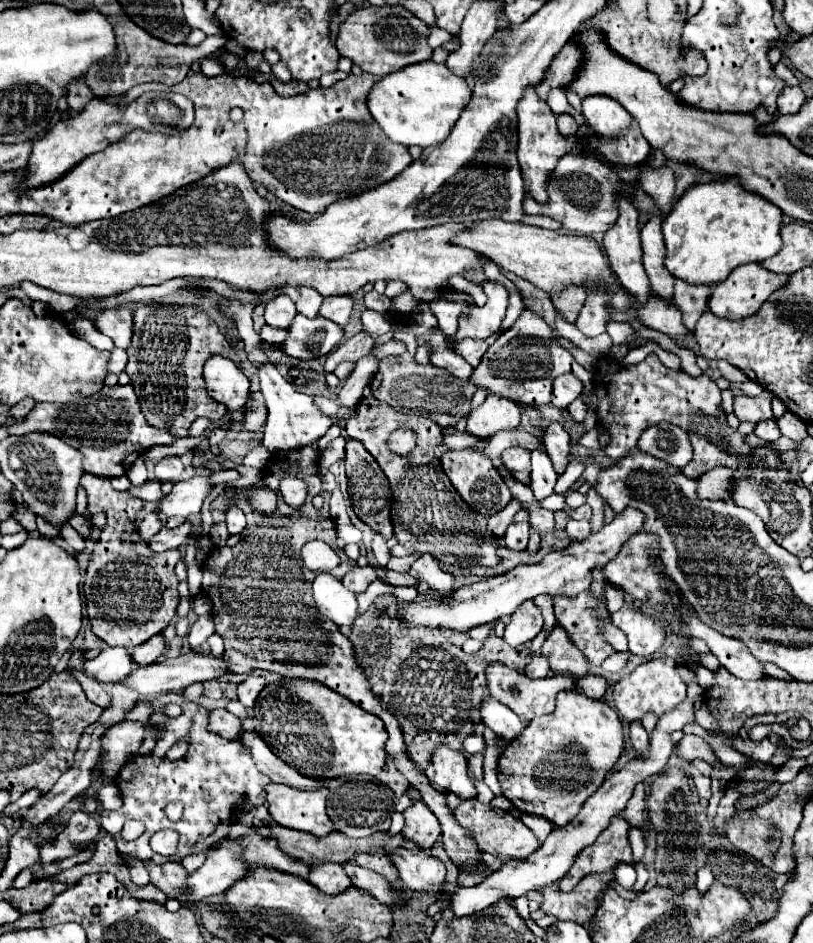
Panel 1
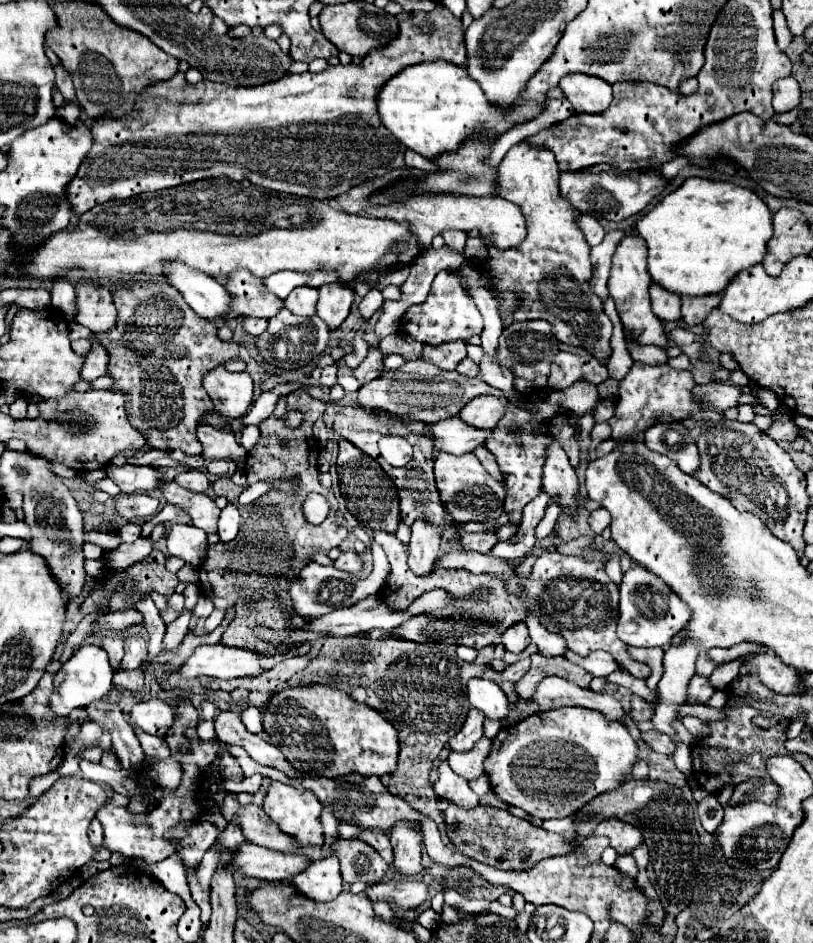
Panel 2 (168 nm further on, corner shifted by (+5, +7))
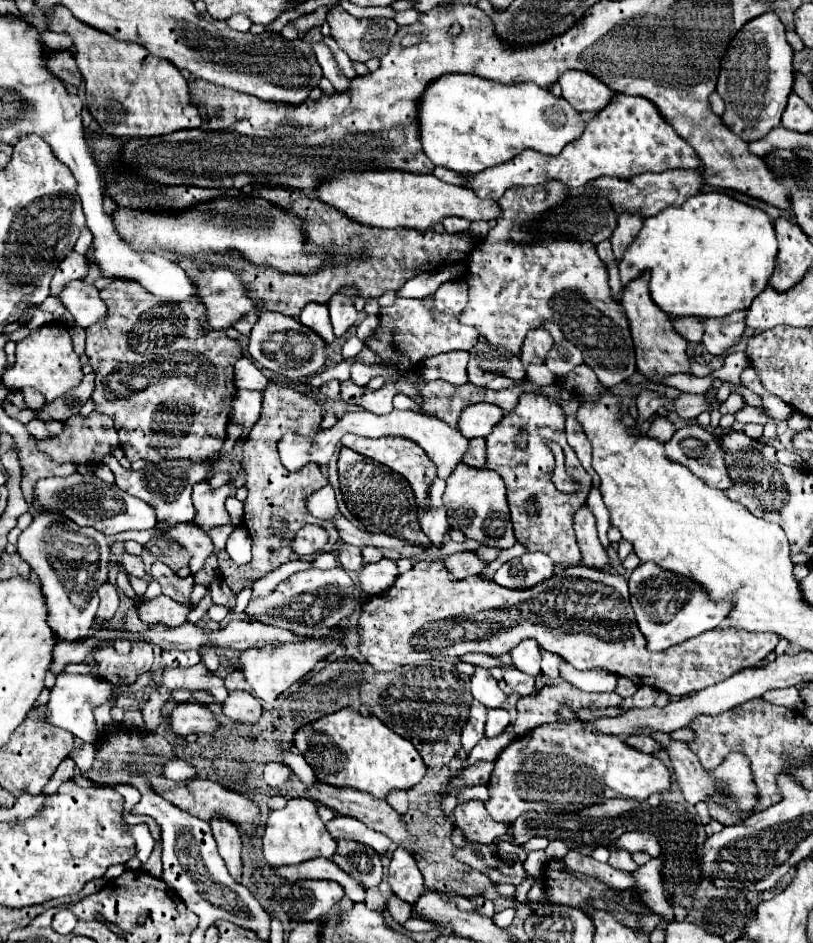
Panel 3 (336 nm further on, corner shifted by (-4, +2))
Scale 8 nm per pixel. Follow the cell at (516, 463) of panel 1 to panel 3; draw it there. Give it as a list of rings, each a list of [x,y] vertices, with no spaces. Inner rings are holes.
[[[521,393],[517,407],[503,415],[503,419],[485,437],[487,443],[487,463],[485,469],[493,469],[501,475],[507,487],[507,503],[511,509],[511,521],[517,541],[525,551],[541,551],[549,555],[555,563],[569,567],[581,561],[579,547],[573,531],[573,515],[585,505],[591,491],[591,475],[581,467],[575,451],[565,441],[565,413],[561,405],[543,393]],[[521,431],[527,431],[527,449],[519,449],[515,439]],[[547,441],[557,441],[567,457],[567,473],[579,483],[579,493],[565,495],[559,493],[551,481],[555,459]]]

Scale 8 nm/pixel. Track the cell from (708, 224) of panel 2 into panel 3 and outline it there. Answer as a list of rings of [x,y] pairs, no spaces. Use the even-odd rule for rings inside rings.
[[[713,191],[697,193],[681,207],[667,207],[647,217],[619,263],[619,275],[625,287],[649,271],[649,293],[663,313],[709,319],[749,309],[757,293],[767,287],[775,257],[777,239],[767,213]]]

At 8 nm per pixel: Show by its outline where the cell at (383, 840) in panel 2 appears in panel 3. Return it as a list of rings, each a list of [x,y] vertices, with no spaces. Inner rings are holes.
[[[335,815],[327,825],[327,831],[333,839],[353,839],[353,841],[361,841],[369,847],[373,847],[377,853],[385,853],[391,845],[389,837],[385,837],[383,833],[377,833],[369,827],[365,827],[365,823],[353,819],[353,817],[345,817],[345,815]]]

